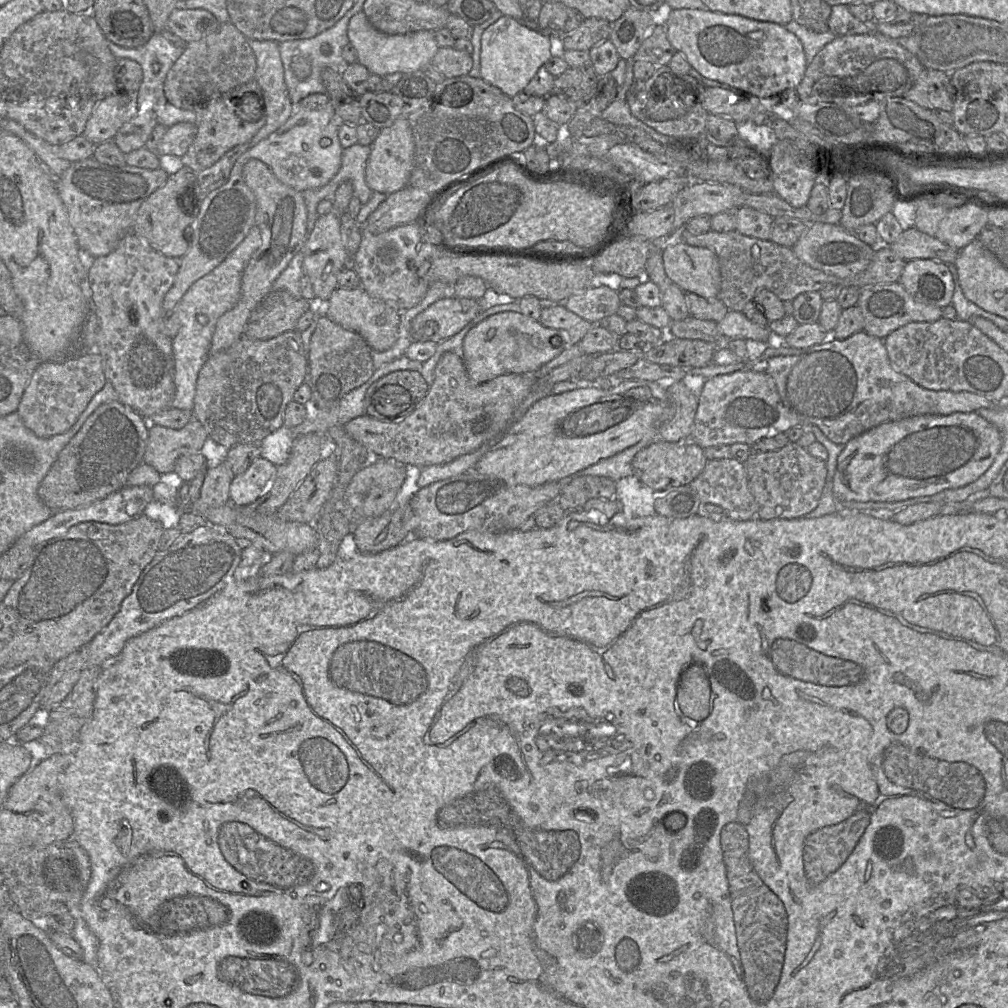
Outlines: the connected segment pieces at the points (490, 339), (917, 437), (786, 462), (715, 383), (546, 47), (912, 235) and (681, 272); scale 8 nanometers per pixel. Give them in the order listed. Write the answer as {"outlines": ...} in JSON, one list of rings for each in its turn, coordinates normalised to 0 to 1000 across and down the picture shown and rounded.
{"outlines":[[[[498,310],[466,326],[459,337],[456,351],[465,376],[477,381],[500,371],[530,370],[563,344],[562,328],[541,324],[518,311]]],[[[967,408],[878,419],[837,441],[830,454],[826,490],[831,498],[891,498],[952,484],[983,462],[993,441],[990,425]]],[[[783,438],[773,446],[746,447],[737,460],[743,485],[751,499],[750,514],[789,515],[811,503],[820,474],[819,457],[803,450],[790,438]]],[[[737,366],[724,371],[712,372],[699,378],[692,394],[692,403],[684,437],[696,444],[728,439],[740,439],[746,442],[755,435],[766,434],[778,430],[786,424],[796,424],[798,421],[803,420],[797,420],[777,402],[768,377],[759,368]]],[[[498,16],[478,34],[476,51],[477,77],[509,97],[520,87],[535,67],[550,55],[556,55],[557,37],[545,37],[506,16]]],[[[908,225],[895,229],[882,244],[891,255],[898,259],[925,257],[938,262],[946,262],[951,249]]],[[[666,237],[656,243],[656,251],[660,271],[666,280],[680,291],[711,296],[715,273],[708,250],[683,243],[676,237]]]]}

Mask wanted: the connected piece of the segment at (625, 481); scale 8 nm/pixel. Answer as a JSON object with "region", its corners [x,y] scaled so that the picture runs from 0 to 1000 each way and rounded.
{"region":[[[631,472],[615,474],[611,478],[610,494],[615,499],[615,508],[623,513],[640,513],[650,510],[649,498],[658,493],[662,486],[649,486],[638,480]]]}

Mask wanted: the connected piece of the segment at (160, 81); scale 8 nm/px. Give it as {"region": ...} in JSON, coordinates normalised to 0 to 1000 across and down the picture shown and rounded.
{"region":[[[153,32],[145,44],[135,48],[123,48],[108,40],[107,47],[116,59],[128,58],[137,62],[141,66],[142,79],[135,91],[137,108],[151,108],[155,114],[157,123],[165,126],[170,126],[180,121],[194,123],[194,111],[174,106],[166,99],[163,93],[163,80],[165,73],[174,61],[180,56],[183,49],[174,46],[157,32]]]}

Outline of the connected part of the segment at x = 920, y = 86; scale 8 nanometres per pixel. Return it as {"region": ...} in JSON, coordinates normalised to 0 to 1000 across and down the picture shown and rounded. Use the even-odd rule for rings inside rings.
{"region":[[[918,67],[897,97],[924,109],[943,111],[947,87],[943,83],[942,72]]]}

